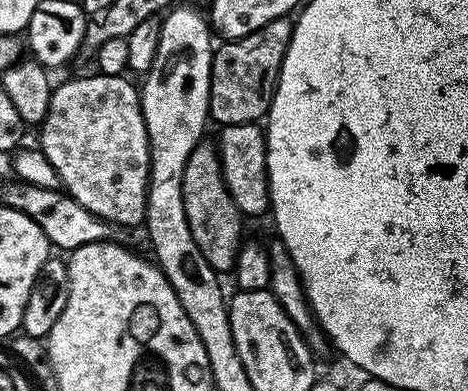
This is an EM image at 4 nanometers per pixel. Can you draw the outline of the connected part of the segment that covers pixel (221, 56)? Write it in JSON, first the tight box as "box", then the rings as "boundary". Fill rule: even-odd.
{"box":[210,16,294,125],"boundary":[[[289,16],[276,19],[254,33],[244,35],[238,41],[226,41],[214,49],[214,62],[210,68],[210,115],[211,122],[223,125],[252,125],[261,122],[270,112],[274,88],[278,85],[280,66],[288,51],[288,43],[294,34],[294,21]]]}

